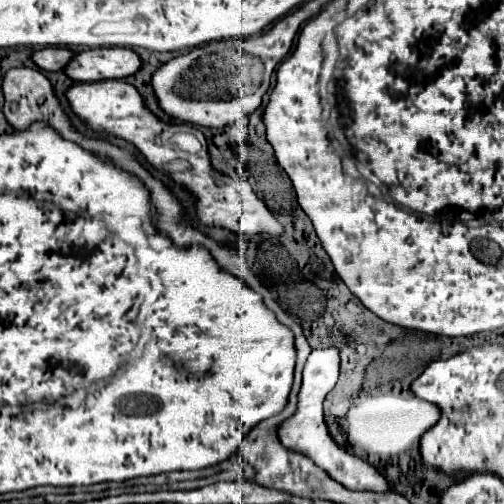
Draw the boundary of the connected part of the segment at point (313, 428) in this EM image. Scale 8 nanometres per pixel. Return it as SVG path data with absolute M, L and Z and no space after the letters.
M337 348L313 350L303 368L303 382L301 382L301 388L297 394L297 398L299 398L297 410L291 418L287 418L277 428L277 436L287 450L293 450L293 452L299 452L299 454L311 458L319 468L329 472L329 476L333 476L333 480L337 480L339 484L343 484L349 490L389 490L385 478L377 472L375 466L345 452L341 446L337 446L337 442L329 434L327 422L323 418L323 400L325 400L327 392L335 388L337 376L339 376L339 350Z

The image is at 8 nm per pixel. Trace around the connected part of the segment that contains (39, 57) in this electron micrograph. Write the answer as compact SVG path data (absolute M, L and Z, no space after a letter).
M43 48L31 54L31 60L35 62L35 66L49 72L61 70L71 58L73 58L73 52L67 48Z

